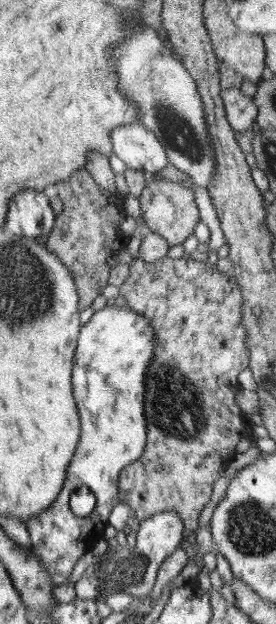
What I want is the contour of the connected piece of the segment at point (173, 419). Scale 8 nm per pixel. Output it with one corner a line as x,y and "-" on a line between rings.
184,255
179,259
171,259
170,256
165,256
159,261
154,261
152,264
147,262
142,263
138,257
134,259
130,264
130,276
126,279
126,282
120,287
120,296
124,297
128,302
128,308
134,311
140,316
144,315
145,319
150,321
150,325
155,332
155,349
154,356
146,368
146,376
144,376
144,417
148,421
146,426
147,442
140,459
134,461
130,465
127,465
122,469
118,479
118,491
120,494
120,502
128,504
130,513
134,515
139,521
154,515
155,513
162,513
164,511
176,511
182,519
182,525
184,525
184,536
194,533
198,528
198,519
200,519
200,513
202,509
206,507
206,503
210,501
212,497
212,485
216,483
220,471
226,467
228,462
234,458
236,451
236,445
244,435
247,434
247,419
244,413
239,409
236,402
236,394
241,387
238,383
238,374
246,367
250,365
250,352
245,341
245,330
242,325
241,319
241,304
243,298
240,291
237,288
235,276
232,270
228,270
228,273
224,276
218,272
217,265
210,264
208,261
197,261
190,258
189,255

